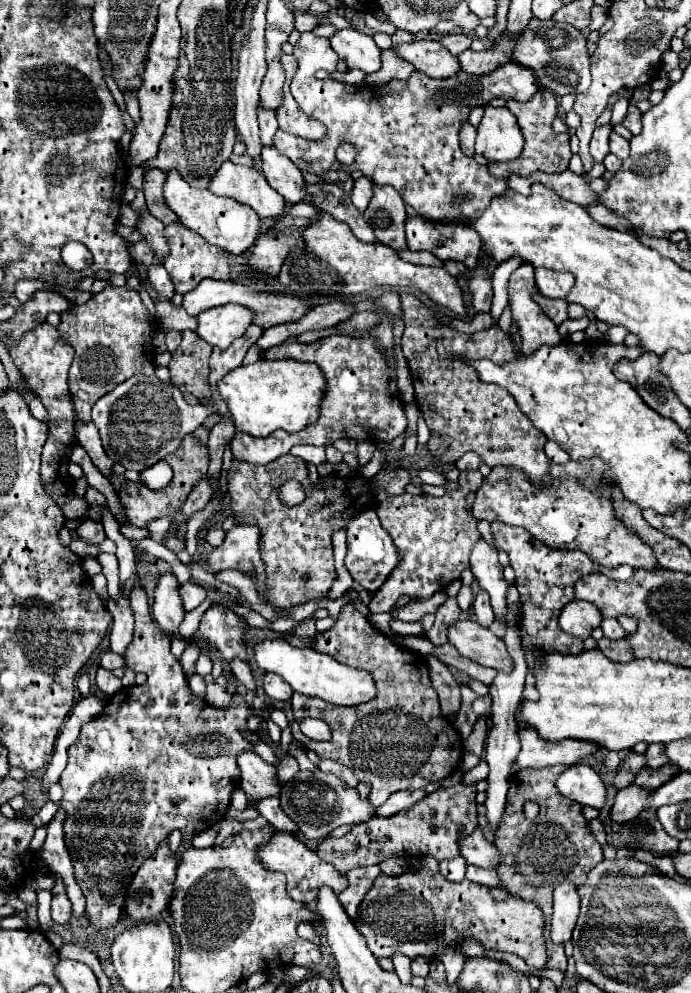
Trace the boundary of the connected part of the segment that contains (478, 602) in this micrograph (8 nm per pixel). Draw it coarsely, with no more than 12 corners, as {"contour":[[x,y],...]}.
{"contour":[[480,590],[474,598],[474,614],[480,626],[494,622],[488,592]]}

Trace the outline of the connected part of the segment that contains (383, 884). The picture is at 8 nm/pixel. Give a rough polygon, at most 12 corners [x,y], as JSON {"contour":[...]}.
{"contour":[[428,868],[380,874],[356,928],[376,958],[474,936],[548,960],[534,902]]}

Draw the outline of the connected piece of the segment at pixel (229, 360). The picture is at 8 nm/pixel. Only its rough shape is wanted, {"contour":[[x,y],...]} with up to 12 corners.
{"contour":[[252,324],[246,336],[210,356],[210,384],[216,386],[242,364],[264,330]]}

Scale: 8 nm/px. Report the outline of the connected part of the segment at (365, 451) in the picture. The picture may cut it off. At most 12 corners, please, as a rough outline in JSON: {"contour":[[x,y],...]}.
{"contour":[[358,442],[356,456],[360,466],[372,458],[376,450],[370,442]]}

